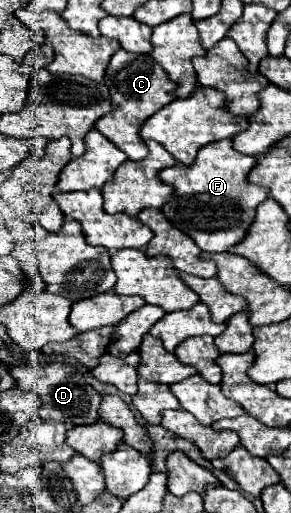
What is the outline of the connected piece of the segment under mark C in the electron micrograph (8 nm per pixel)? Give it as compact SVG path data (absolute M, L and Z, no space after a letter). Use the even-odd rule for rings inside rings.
M120 48L108 64L104 84L110 90L112 112L102 116L94 128L102 132L108 140L112 140L122 152L126 152L130 160L142 160L148 154L148 148L140 140L138 128L144 124L146 118L150 118L154 112L174 100L174 82L168 78L162 66L152 60L150 54L132 54Z

